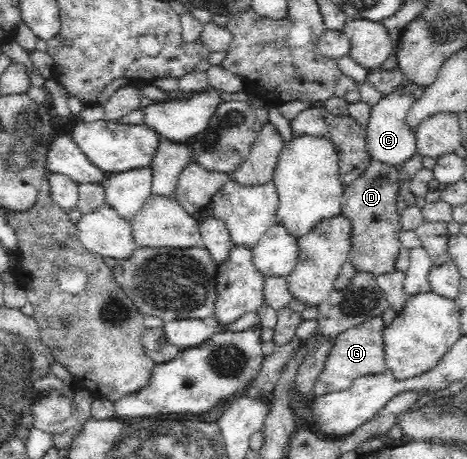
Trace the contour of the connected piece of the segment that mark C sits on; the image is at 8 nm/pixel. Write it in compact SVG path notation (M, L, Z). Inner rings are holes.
M395 89L395 93L389 93L376 103L369 115L367 127L365 127L364 150L369 162L382 163L383 166L390 166L399 169L416 152L416 138L404 124L406 111L414 101Z

